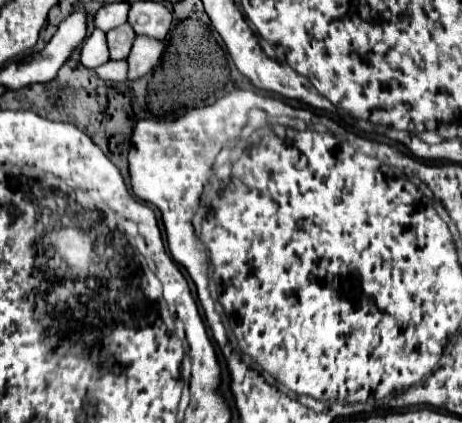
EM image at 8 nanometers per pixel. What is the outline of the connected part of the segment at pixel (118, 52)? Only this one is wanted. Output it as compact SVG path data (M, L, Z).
M122 24L120 28L114 28L110 34L106 34L110 58L112 60L128 58L128 52L132 48L134 38L136 38L136 34L134 34L134 30L130 30L130 24Z

